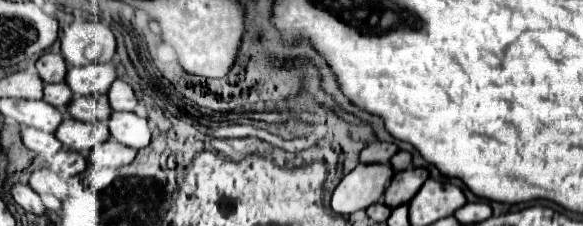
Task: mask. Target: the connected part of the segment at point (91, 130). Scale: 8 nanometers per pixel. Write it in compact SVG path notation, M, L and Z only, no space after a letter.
M68 118L58 126L56 138L70 150L88 154L96 144L106 142L110 138L110 132L108 132L108 124L104 122L80 122Z

